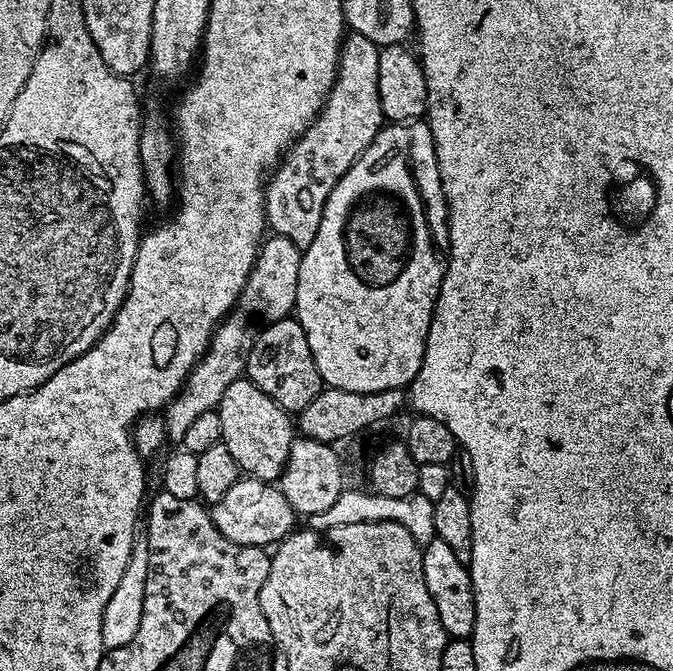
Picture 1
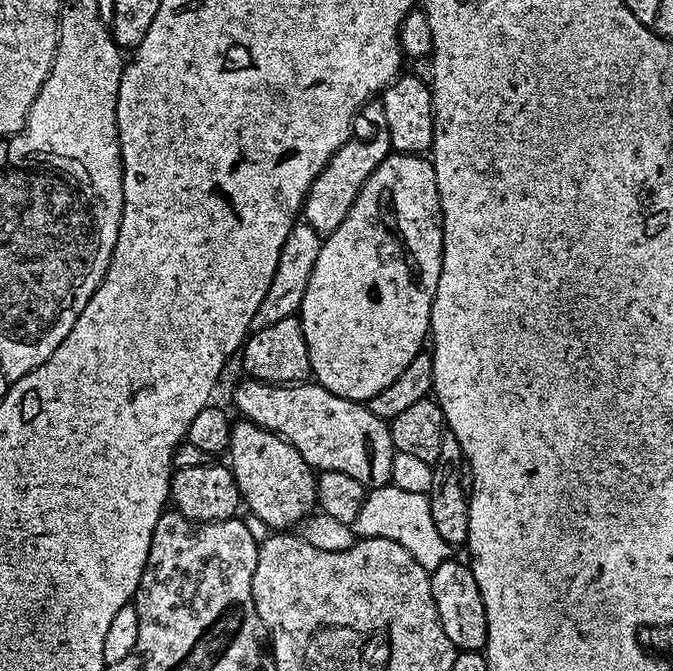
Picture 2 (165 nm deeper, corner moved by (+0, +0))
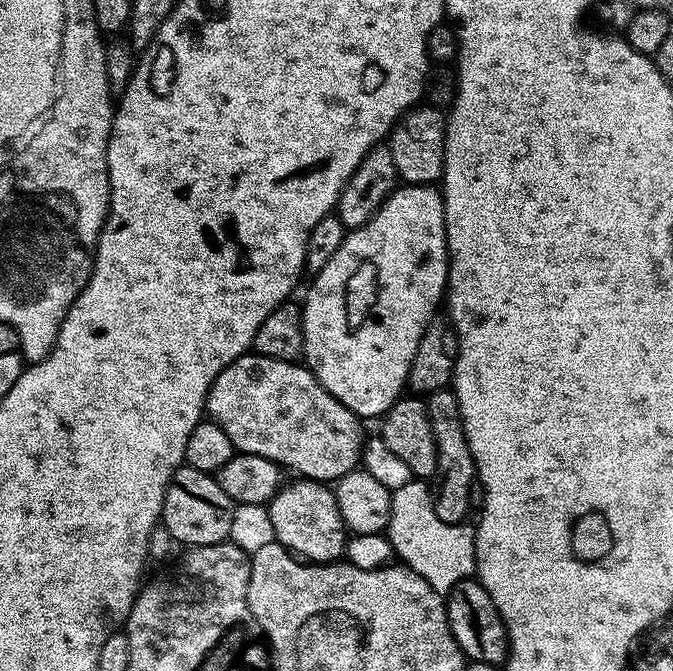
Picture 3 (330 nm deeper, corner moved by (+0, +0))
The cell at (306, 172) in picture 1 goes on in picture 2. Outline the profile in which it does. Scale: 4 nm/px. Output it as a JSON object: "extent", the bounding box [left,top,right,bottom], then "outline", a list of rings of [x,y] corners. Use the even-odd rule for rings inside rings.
{"extent":[303,103,392,238],"outline":[[[380,103],[365,104],[360,110],[359,119],[365,120],[370,127],[376,129],[365,140],[350,138],[346,141],[332,155],[330,162],[318,174],[318,178],[314,178],[304,199],[303,223],[309,224],[322,238],[334,234],[334,230],[338,230],[338,226],[342,226],[342,222],[346,222],[346,218],[350,214],[350,206],[354,206],[354,198],[358,198],[366,178],[370,178],[370,174],[374,174],[376,167],[392,152],[390,134],[386,126],[386,114]]]}

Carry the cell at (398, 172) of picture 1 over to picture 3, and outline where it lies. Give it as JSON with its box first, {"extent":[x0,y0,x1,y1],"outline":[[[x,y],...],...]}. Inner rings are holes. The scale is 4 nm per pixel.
{"extent":[302,184,448,418],"outline":[[[404,184],[397,187],[396,191],[391,192],[382,202],[382,206],[377,210],[370,222],[366,222],[360,228],[353,228],[347,233],[338,246],[338,251],[334,253],[334,258],[322,266],[322,270],[311,277],[312,285],[308,288],[308,297],[302,300],[302,311],[304,314],[304,351],[303,359],[307,367],[312,369],[316,380],[323,386],[328,393],[342,406],[346,406],[355,416],[367,418],[367,416],[383,417],[388,408],[401,399],[402,393],[408,384],[408,371],[412,365],[412,359],[416,357],[416,352],[420,348],[420,339],[428,325],[432,323],[437,315],[436,307],[441,307],[442,301],[446,296],[448,286],[448,239],[444,229],[444,198],[435,187],[426,184]]]}

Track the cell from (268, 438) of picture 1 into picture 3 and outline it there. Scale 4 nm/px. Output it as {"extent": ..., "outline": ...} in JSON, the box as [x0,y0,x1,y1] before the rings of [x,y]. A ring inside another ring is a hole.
{"extent":[267,479,349,564],"outline":[[[293,479],[285,483],[267,504],[275,543],[313,564],[331,564],[345,555],[349,533],[339,513],[335,491],[318,480]]]}

